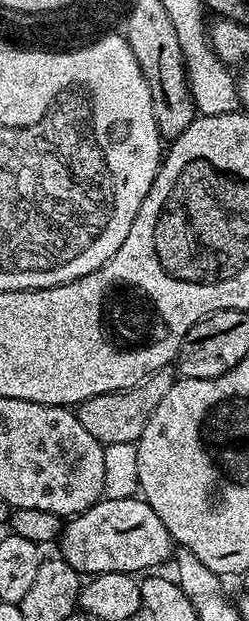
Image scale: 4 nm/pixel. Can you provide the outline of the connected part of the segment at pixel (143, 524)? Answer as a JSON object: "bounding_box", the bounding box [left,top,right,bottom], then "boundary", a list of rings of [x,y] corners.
{"bounding_box":[60,494,176,574],"boundary":[[[134,494],[128,498],[97,500],[87,512],[67,519],[60,533],[61,544],[61,559],[67,560],[79,574],[146,574],[151,570],[161,569],[158,567],[173,557],[176,547],[164,522],[160,522],[156,510],[152,510],[152,506],[148,506],[146,500]]]}

